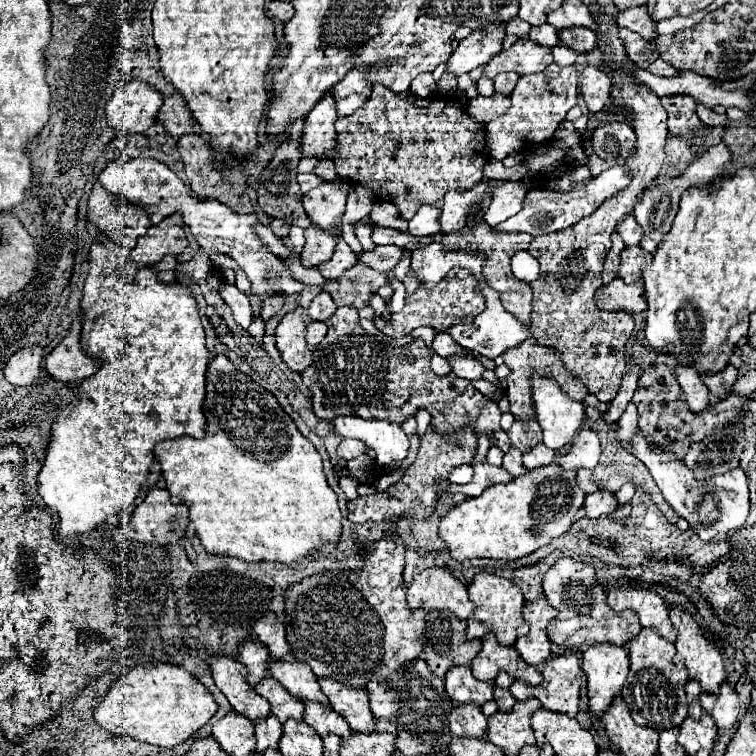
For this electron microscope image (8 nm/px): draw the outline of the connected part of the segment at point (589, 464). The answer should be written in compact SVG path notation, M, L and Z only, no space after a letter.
M585 426L573 440L571 450L559 458L559 464L563 470L579 470L579 468L593 470L599 462L599 456L601 456L599 438L589 426Z

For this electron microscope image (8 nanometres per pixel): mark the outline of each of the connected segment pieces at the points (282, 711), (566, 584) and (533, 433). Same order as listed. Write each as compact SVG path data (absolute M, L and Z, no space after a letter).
M265 678L261 684L255 686L255 692L269 700L271 712L279 722L287 720L303 720L303 702L295 700L275 678Z
M559 558L555 566L543 578L543 592L549 604L559 612L557 618L551 622L549 640L563 648L563 650L585 650L587 646L597 644L615 644L625 646L629 644L641 630L635 612L625 610L621 614L613 612L605 602L605 590L595 578L593 566L573 560L573 558Z
M515 420L515 424L507 430L507 436L511 440L511 446L519 448L521 452L529 452L537 444L543 442L543 434L541 434L541 428L537 422Z

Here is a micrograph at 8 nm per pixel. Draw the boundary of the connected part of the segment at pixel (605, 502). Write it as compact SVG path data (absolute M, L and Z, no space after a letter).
M599 490L599 492L585 496L583 512L585 512L585 518L601 518L601 516L609 516L611 512L615 512L617 506L619 504L611 492Z

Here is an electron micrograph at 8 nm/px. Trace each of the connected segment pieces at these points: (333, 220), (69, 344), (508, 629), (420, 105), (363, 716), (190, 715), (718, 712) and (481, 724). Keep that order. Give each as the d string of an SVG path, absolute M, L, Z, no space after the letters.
M323 184L309 190L303 196L303 208L315 226L341 234L339 226L341 226L341 216L345 212L345 200L347 200L347 190L335 184Z
M79 314L69 328L69 336L63 338L61 344L45 358L47 372L57 380L77 382L89 378L99 368L99 360L81 348L81 322L83 316Z
M479 572L473 582L469 584L469 598L475 604L475 612L467 624L467 638L475 640L475 638L483 638L485 634L495 634L499 644L503 646L513 646L515 640L523 634L529 632L529 626L525 624L523 616L521 616L521 608L523 608L523 594L521 588L517 584L513 584L507 578L495 576L495 574L487 574L487 572Z
M375 84L371 98L351 116L339 118L335 130L339 150L333 162L337 174L343 180L367 182L379 200L393 202L407 220L421 204L441 208L445 192L455 188L469 190L483 180L483 164L487 160L485 128L467 114L465 106L455 100L455 96L435 94L431 98L417 98L409 92L395 94L383 84Z
M319 678L321 690L335 712L339 712L355 732L373 732L375 720L369 710L369 698L365 688L349 688L331 678Z
M169 662L135 666L121 676L107 692L103 702L95 708L97 724L111 732L149 742L161 748L175 748L183 744L195 730L199 730L217 712L217 702L211 692L185 668Z
M723 684L719 694L701 694L701 706L703 712L707 712L717 728L721 730L721 734L725 730L731 730L735 726L735 722L739 720L739 696L733 688L729 688L729 684Z
M475 704L457 706L449 716L449 728L451 734L459 738L485 738L487 718L483 716L481 708Z

